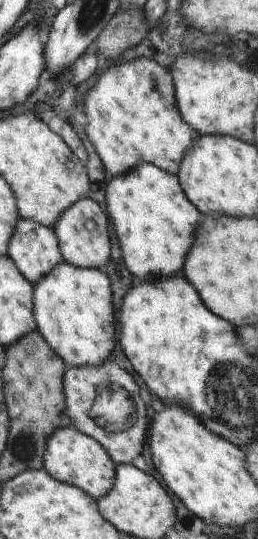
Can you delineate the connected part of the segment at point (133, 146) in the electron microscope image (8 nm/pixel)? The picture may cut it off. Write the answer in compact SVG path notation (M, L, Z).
M138 58L127 64L113 66L100 74L98 81L86 95L83 111L88 118L87 125L83 128L95 146L107 175L112 177L125 174L143 163L154 164L176 176L186 151L199 136L198 132L183 120L177 108L174 80L170 70L148 58Z

